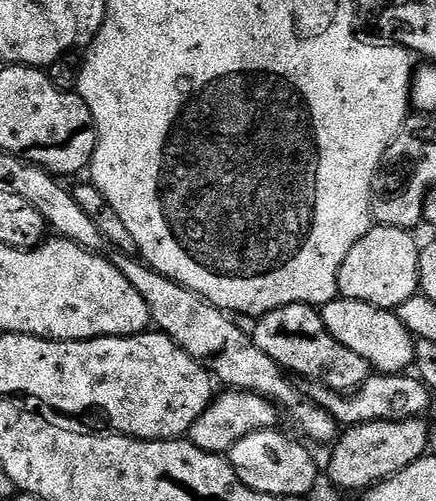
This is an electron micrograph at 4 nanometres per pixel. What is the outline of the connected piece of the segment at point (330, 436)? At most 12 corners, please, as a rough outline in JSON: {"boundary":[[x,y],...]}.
{"boundary":[[138,256],[113,260],[154,328],[218,384],[275,402],[308,442],[341,427],[232,314]]}

